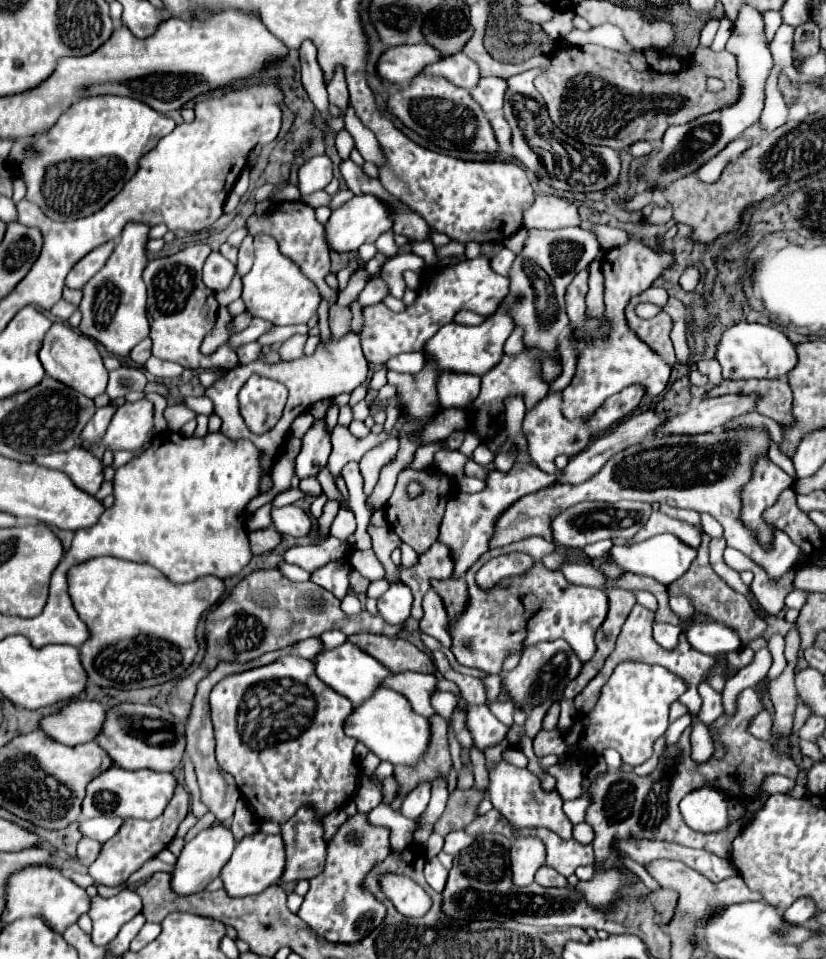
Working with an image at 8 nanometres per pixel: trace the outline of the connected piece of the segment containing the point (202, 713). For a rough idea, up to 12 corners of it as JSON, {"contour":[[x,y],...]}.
{"contour":[[255,661],[219,665],[199,681],[185,721],[201,803],[229,821],[241,797],[215,761],[209,693],[233,671]]}

